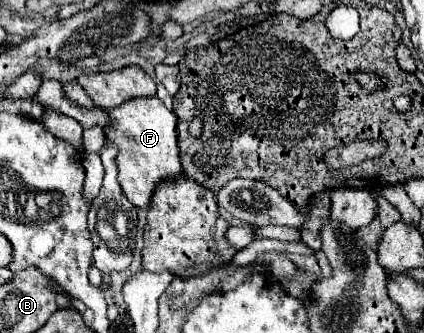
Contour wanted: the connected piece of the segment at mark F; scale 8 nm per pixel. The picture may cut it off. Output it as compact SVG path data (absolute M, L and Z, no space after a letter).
M157 96L131 98L121 106L105 112L109 118L105 126L105 138L109 144L119 148L117 168L123 194L133 206L149 206L155 186L165 178L177 178L181 174L177 132L175 132L177 118L171 110L163 106L163 102Z

